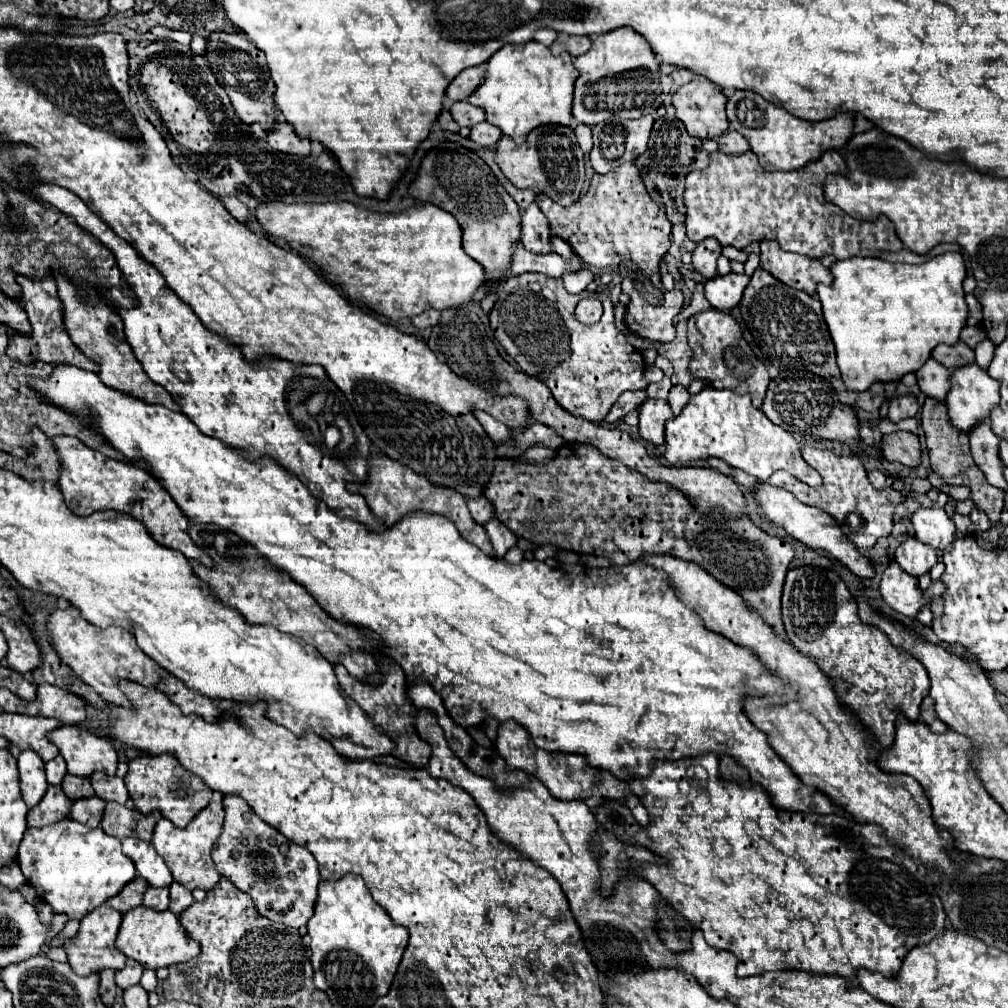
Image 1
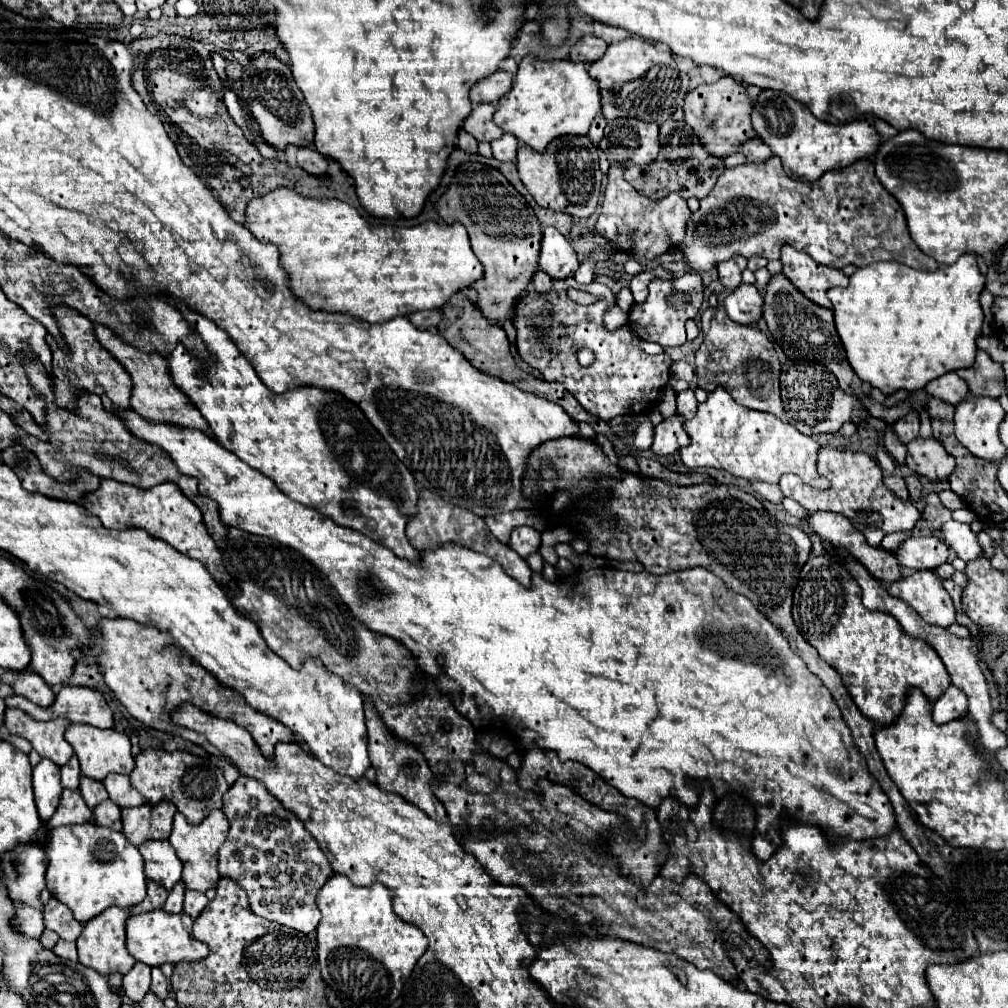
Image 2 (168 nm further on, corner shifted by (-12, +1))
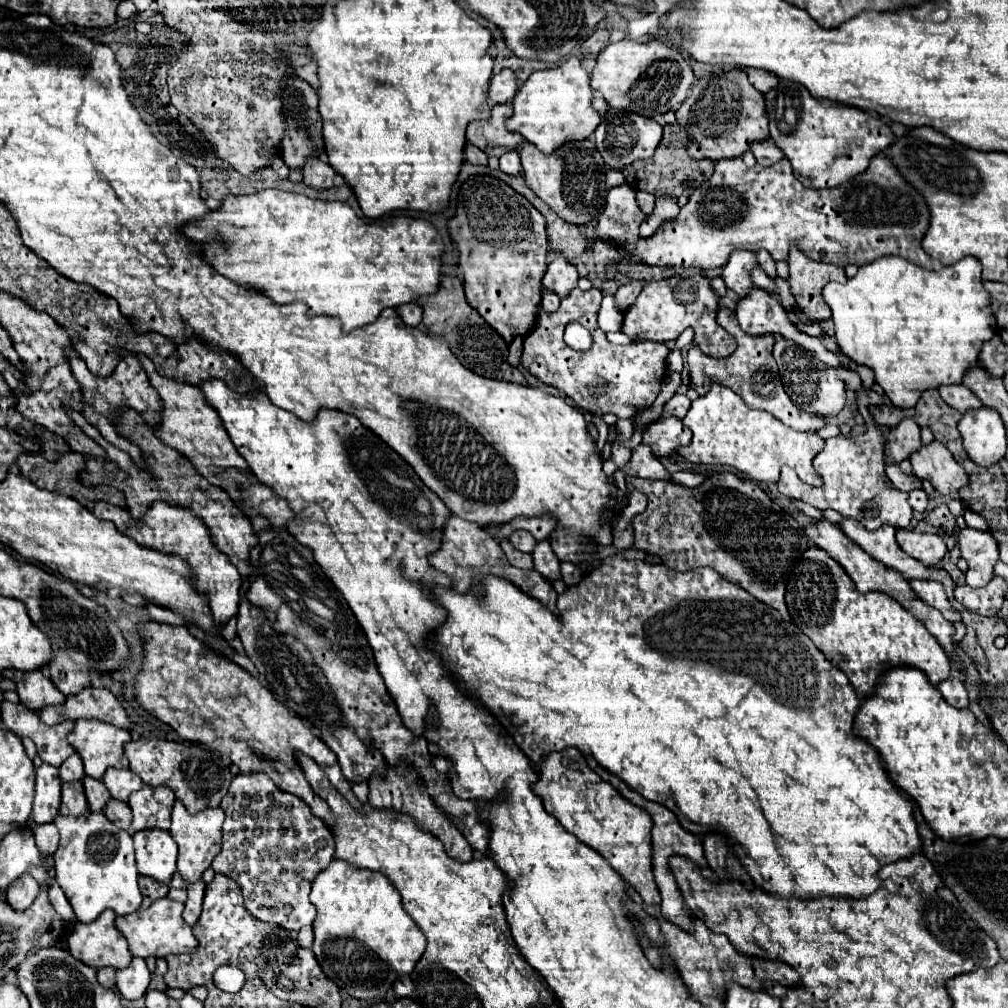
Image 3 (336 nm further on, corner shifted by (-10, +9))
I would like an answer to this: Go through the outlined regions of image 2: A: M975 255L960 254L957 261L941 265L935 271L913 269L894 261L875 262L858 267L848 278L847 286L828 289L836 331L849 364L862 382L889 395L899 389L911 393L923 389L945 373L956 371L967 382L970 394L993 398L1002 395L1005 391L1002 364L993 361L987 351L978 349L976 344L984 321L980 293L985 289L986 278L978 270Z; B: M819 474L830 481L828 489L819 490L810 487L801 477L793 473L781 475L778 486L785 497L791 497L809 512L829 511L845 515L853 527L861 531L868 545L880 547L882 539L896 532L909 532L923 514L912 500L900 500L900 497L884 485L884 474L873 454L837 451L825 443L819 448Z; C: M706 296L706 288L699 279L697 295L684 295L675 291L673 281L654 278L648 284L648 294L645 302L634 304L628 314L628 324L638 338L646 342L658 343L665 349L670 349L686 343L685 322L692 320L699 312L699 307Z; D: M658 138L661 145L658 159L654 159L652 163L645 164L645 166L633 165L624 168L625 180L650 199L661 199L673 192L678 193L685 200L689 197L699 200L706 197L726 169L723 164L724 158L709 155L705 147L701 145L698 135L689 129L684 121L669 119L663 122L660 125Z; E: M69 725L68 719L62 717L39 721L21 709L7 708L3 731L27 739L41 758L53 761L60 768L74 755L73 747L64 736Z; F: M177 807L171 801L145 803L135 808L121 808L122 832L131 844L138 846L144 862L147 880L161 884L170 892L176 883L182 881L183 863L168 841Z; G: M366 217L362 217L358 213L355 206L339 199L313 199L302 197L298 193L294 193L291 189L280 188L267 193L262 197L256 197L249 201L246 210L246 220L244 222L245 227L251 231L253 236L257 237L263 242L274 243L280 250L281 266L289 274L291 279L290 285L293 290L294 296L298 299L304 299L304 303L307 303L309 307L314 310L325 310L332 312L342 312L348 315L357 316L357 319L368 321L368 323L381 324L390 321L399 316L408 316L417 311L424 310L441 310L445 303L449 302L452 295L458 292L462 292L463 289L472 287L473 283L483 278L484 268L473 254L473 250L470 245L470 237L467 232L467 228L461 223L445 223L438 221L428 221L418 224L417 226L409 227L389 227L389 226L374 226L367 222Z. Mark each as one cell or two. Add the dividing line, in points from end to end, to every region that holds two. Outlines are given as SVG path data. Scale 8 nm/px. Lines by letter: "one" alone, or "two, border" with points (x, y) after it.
A: two, border (978, 349), (970, 365), (959, 367), (955, 370)
B: one
C: one
D: one
E: one
F: two, border (167, 840), (150, 838), (137, 845)
G: one

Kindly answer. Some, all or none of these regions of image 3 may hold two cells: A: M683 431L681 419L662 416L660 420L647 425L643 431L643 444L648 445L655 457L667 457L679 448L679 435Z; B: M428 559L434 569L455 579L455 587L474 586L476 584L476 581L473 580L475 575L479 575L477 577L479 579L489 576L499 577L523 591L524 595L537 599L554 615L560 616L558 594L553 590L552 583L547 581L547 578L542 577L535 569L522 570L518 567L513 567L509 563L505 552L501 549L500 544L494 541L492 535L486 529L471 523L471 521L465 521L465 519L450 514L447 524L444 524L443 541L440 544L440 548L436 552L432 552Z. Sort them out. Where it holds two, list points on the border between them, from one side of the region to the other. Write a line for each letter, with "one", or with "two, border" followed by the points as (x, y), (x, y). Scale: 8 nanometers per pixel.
A: one
B: one

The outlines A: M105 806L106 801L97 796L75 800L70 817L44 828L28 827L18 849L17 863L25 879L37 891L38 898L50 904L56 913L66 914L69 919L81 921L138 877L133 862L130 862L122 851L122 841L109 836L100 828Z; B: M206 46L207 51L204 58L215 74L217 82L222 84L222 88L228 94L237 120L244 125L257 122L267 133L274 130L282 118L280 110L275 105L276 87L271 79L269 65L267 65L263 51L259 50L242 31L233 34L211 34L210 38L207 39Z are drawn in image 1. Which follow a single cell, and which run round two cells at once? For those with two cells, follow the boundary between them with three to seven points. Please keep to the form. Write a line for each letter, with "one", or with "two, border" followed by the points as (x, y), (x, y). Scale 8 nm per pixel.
A: two, border (70, 817), (86, 826), (99, 827)
B: one

